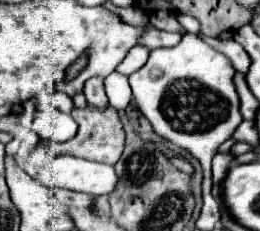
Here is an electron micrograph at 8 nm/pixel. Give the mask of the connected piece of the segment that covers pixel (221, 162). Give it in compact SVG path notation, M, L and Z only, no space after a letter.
M216 154L214 158L212 158L212 180L214 180L214 184L212 184L212 194L214 194L214 198L218 200L218 194L216 194L216 182L220 182L220 178L224 176L224 170L228 170L228 166L232 164L232 154Z

